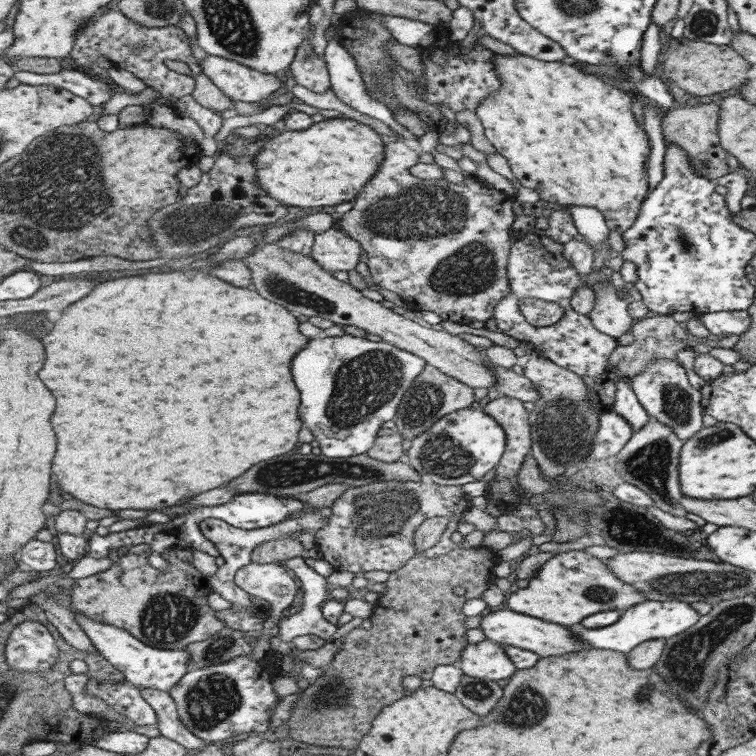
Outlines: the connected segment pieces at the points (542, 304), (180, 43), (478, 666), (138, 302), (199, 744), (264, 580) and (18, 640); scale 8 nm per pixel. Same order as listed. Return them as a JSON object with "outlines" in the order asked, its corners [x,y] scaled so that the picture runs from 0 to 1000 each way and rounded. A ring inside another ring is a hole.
{"outlines":[[[[689,394],[687,410],[700,429],[722,435],[735,433],[749,415],[745,405],[714,394]]],[[[147,12],[147,13],[142,13],[140,17],[130,16],[130,19],[127,19],[127,21],[124,21],[118,29],[115,29],[112,33],[110,33],[110,38],[107,38],[107,41],[104,41],[104,49],[103,49],[102,57],[99,57],[98,66],[97,66],[97,69],[94,69],[94,73],[93,73],[93,75],[97,79],[97,82],[99,82],[99,85],[102,85],[102,89],[118,90],[118,93],[120,90],[123,90],[123,85],[126,85],[128,82],[128,79],[131,79],[132,74],[135,74],[138,77],[142,77],[142,79],[144,79],[146,83],[152,90],[173,95],[176,99],[181,101],[181,103],[187,104],[193,114],[201,115],[204,119],[208,119],[210,123],[213,123],[213,128],[221,130],[221,132],[225,132],[226,135],[235,135],[237,132],[239,132],[239,130],[255,126],[255,123],[258,123],[258,116],[259,116],[259,102],[258,101],[262,99],[266,95],[265,81],[261,79],[261,77],[258,77],[258,74],[255,74],[255,69],[253,69],[253,50],[250,50],[250,48],[247,48],[247,42],[245,42],[245,40],[241,40],[239,37],[237,37],[237,34],[221,34],[221,36],[216,36],[216,37],[196,37],[194,34],[189,34],[189,33],[179,29],[177,26],[173,26],[169,21],[165,21],[165,19],[163,19],[159,13]],[[221,78],[222,79],[229,79],[229,81],[238,81],[241,83],[245,83],[250,89],[250,91],[253,93],[253,98],[258,98],[258,101],[255,102],[253,98],[239,98],[239,95],[231,95],[231,93],[226,93],[226,90],[224,90],[224,87],[221,87],[221,85],[218,85],[218,79],[221,79]]],[[[648,845],[632,852],[620,852],[608,868],[606,880],[618,894],[651,901],[677,897],[685,888],[668,857]]],[[[253,354],[245,356],[245,360],[221,360],[221,362],[194,361],[192,365],[171,365],[159,366],[147,372],[136,372],[131,374],[112,397],[104,397],[99,405],[91,405],[86,410],[86,415],[81,418],[81,423],[75,426],[75,431],[66,437],[67,442],[60,444],[60,455],[62,455],[62,481],[54,492],[57,505],[62,508],[62,513],[67,513],[67,519],[73,519],[75,529],[78,529],[78,540],[73,542],[73,571],[78,571],[78,603],[73,603],[73,632],[81,649],[94,653],[98,659],[122,668],[130,673],[142,675],[208,675],[220,673],[230,667],[237,665],[237,661],[253,656],[253,653],[266,653],[282,646],[290,646],[300,638],[306,638],[308,632],[316,632],[319,627],[324,627],[329,619],[335,619],[337,614],[348,611],[348,608],[358,608],[364,603],[380,601],[385,598],[393,587],[396,587],[396,574],[401,569],[401,556],[396,553],[396,537],[398,537],[398,519],[393,516],[390,505],[388,505],[388,495],[385,495],[385,476],[390,474],[390,468],[396,463],[401,463],[409,454],[410,447],[396,439],[396,423],[393,415],[389,415],[382,409],[373,403],[365,402],[362,398],[353,397],[353,393],[345,392],[337,381],[313,381],[306,378],[303,373],[295,373],[284,364],[274,360],[261,360]]],[[[206,910],[185,913],[193,927],[209,943],[209,966],[212,971],[233,979],[253,995],[269,992],[276,985],[274,980],[258,974],[237,950],[231,925],[221,914]]],[[[332,743],[313,757],[311,771],[332,788],[357,798],[364,819],[374,817],[372,810],[390,796],[398,780],[386,757],[366,745]]],[[[44,820],[25,825],[13,841],[8,868],[12,880],[28,889],[62,889],[74,869],[65,831]]]]}

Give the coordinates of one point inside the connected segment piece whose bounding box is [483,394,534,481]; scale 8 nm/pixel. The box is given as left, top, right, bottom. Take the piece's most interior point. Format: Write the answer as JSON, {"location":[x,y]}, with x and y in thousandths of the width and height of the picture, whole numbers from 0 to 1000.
{"location":[675,545]}

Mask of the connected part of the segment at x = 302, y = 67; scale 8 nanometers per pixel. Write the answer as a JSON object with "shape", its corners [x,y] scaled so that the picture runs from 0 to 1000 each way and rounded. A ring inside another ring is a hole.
{"shape":[[[411,42],[407,50],[394,63],[394,73],[384,89],[389,106],[417,123],[430,123],[438,118],[438,99],[435,98],[435,86],[429,74],[422,77],[414,71],[414,45]]]}

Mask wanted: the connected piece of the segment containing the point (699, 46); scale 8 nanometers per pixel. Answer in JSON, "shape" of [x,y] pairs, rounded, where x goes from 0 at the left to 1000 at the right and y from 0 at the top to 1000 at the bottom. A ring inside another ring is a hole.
{"shape":[[[905,49],[889,50],[888,56],[876,82],[877,97],[911,127],[940,127],[975,116],[983,111],[988,93],[993,89],[964,60],[919,56]]]}

